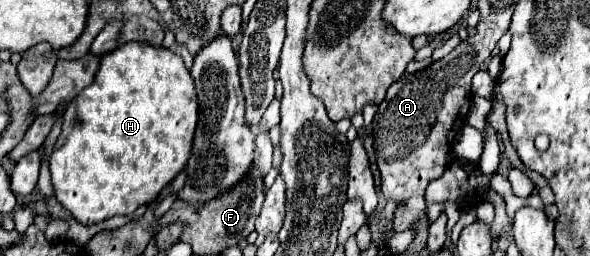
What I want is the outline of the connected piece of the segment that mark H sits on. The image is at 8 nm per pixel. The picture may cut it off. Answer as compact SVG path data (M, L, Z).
M127 42L121 44L117 50L103 54L101 62L99 62L99 72L95 74L95 80L91 86L83 88L83 92L79 92L65 108L63 114L63 130L61 136L57 138L57 144L53 148L53 154L49 158L49 168L51 168L51 184L55 190L55 198L61 202L63 208L67 208L73 218L81 224L97 224L103 222L107 218L113 216L127 216L133 214L139 206L149 204L153 198L157 198L157 194L185 168L189 156L191 156L191 144L193 144L193 134L195 134L195 126L197 126L197 96L195 96L195 84L191 80L189 70L183 64L183 58L167 48L155 48L151 44L143 44L143 42Z

